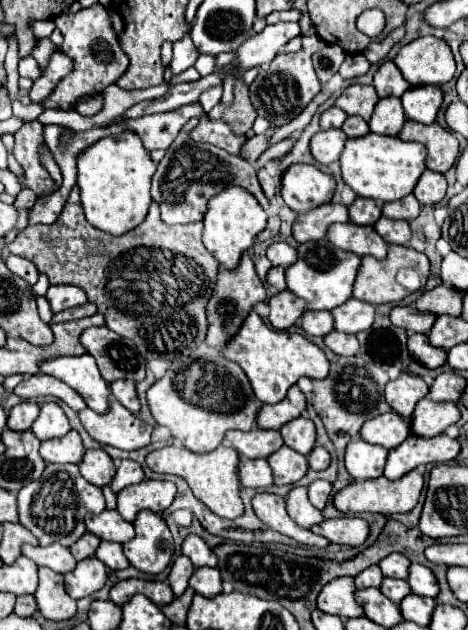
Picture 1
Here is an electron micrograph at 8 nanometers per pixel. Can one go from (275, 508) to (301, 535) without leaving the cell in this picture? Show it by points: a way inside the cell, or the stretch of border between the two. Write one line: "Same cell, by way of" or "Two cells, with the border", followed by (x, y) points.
Same cell, by way of (285, 523)

